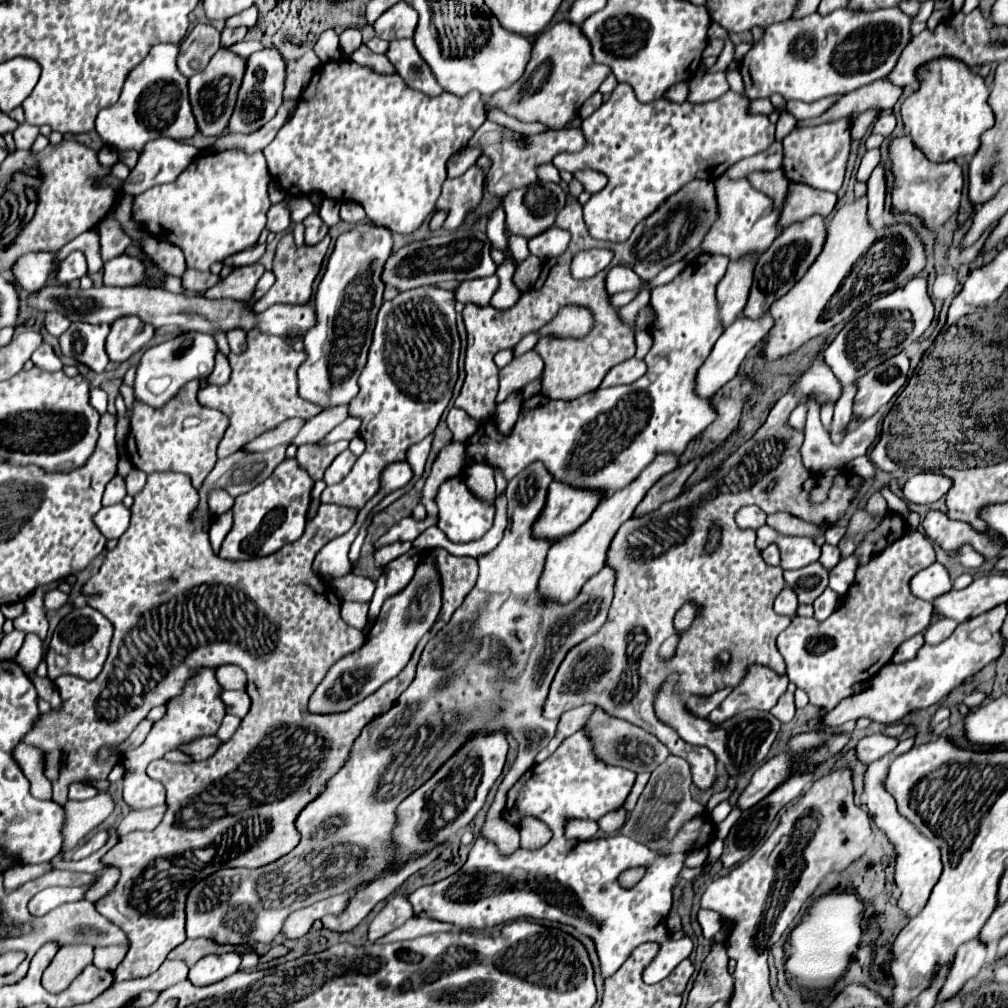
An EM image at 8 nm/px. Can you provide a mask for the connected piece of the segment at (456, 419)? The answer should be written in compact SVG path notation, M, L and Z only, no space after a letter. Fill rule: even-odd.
M452 407L449 411L446 423L453 434L453 439L461 443L465 443L479 427L479 423L466 412L455 407Z

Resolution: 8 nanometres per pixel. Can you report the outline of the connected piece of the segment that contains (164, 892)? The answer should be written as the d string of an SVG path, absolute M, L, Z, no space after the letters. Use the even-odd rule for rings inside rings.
M173 472L149 474L147 484L135 496L129 530L119 538L119 544L105 554L101 570L81 588L81 594L91 596L87 606L99 610L113 624L115 632L103 672L93 681L67 674L59 676L55 686L61 694L63 710L41 716L33 732L25 736L27 744L35 744L45 752L45 776L53 782L55 802L65 804L67 786L71 782L107 779L111 768L120 762L121 757L112 754L107 762L99 762L99 750L123 742L151 708L173 700L175 692L181 692L199 668L219 668L223 664L243 668L247 674L247 694L251 698L251 708L241 720L237 732L223 742L213 756L203 762L189 764L155 760L155 764L149 766L149 776L157 776L157 780L167 788L169 812L165 814L165 820L151 832L137 830L121 836L121 840L103 856L105 864L121 868L121 880L113 892L95 904L95 908L113 924L123 928L129 938L129 952L113 972L115 982L153 974L159 964L163 964L167 954L185 942L185 896L195 880L203 880L221 868L259 868L271 864L299 844L301 834L295 828L299 812L313 802L325 790L327 782L347 764L353 742L359 738L365 724L385 714L401 692L413 682L425 644L449 622L451 614L475 586L479 570L477 560L457 558L443 548L435 548L443 584L443 608L439 614L439 624L435 624L429 634L421 638L411 662L397 678L383 684L375 694L365 698L361 704L355 704L349 712L311 714L307 710L307 702L319 680L337 660L361 648L365 640L361 630L355 630L341 618L341 602L331 586L311 570L315 554L329 540L343 536L353 526L355 516L349 508L337 508L333 504L321 504L319 510L321 512L307 522L301 540L287 544L281 552L261 560L229 562L211 552L209 526L212 515L211 512L205 514L205 524L199 524L199 494L195 492L190 478ZM53 750L61 754L61 766L57 772L53 770Z

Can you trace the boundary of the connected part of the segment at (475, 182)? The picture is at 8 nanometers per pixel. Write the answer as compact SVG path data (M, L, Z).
M471 166L463 176L445 180L443 192L437 200L437 210L447 208L449 216L443 224L445 230L455 230L463 224L465 214L473 210L481 200L485 172L479 166Z

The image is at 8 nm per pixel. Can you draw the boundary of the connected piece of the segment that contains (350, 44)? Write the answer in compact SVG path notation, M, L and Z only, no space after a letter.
M347 28L343 30L343 34L339 36L339 48L341 48L341 56L345 60L351 60L351 54L363 44L361 40L361 32L355 28Z

